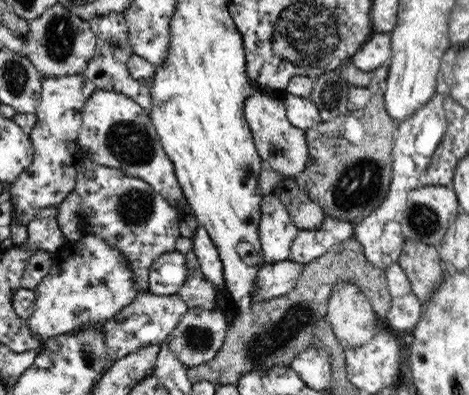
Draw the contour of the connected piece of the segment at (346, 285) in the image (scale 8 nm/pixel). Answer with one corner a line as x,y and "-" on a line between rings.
339,282
330,292
325,318
344,348
357,348
369,342
379,320
366,295
351,282

